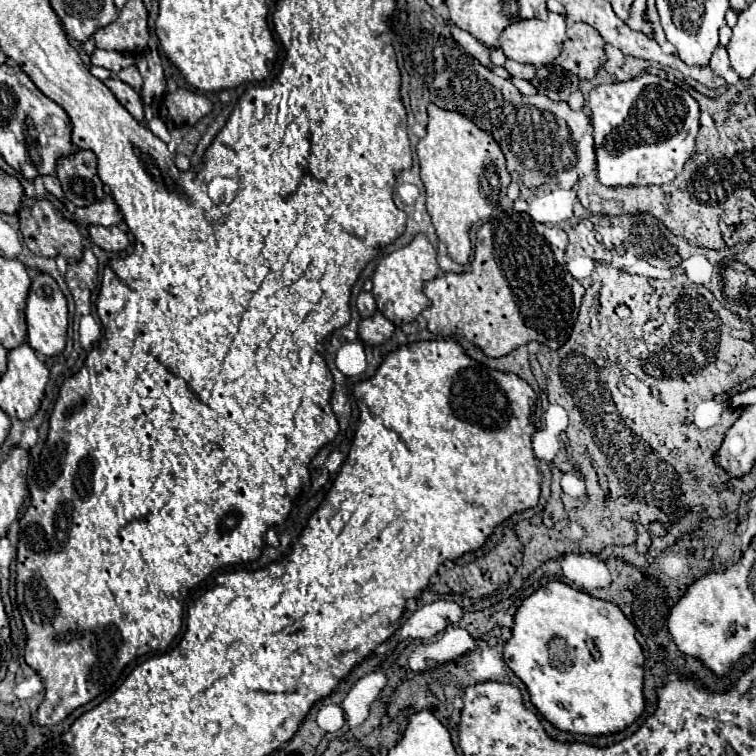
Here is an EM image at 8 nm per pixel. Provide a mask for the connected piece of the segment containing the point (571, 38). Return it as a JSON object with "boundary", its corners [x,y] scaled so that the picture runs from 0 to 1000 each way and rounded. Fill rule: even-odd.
{"boundary":[[[761,29],[750,37],[747,63],[734,85],[761,98],[766,106],[782,106],[800,79],[800,56],[795,45],[774,29]]]}

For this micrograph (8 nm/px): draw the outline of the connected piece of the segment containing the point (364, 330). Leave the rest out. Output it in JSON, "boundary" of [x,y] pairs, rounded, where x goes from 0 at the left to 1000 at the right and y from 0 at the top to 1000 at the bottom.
{"boundary":[[[496,413],[491,421],[483,421],[480,426],[475,426],[475,447],[480,455],[488,455],[488,458],[509,455],[517,447],[520,437],[522,431],[504,413]]]}

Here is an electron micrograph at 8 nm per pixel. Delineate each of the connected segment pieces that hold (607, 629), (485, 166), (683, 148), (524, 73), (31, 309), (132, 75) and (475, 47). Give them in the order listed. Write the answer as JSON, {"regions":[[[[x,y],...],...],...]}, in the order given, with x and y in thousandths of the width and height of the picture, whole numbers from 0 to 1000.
{"regions":[[[[742,767],[705,783],[681,812],[668,876],[697,907],[702,931],[737,966],[769,974],[824,968],[853,937],[853,868],[819,802],[782,791]]],[[[567,138],[567,164],[562,183],[552,190],[557,238],[565,254],[565,280],[583,320],[591,323],[594,339],[604,349],[618,349],[623,339],[620,304],[628,294],[649,286],[660,259],[671,251],[676,233],[668,222],[668,206],[657,188],[634,172],[607,148],[589,148]]],[[[851,98],[843,106],[787,114],[774,138],[784,161],[784,188],[790,206],[790,238],[798,246],[874,246],[888,241],[914,209],[925,175],[925,138],[885,106]]],[[[671,79],[668,82],[668,90],[673,93],[676,101],[681,103],[692,103],[692,106],[705,106],[708,103],[708,87],[697,87],[697,85],[687,85],[687,82],[679,82],[679,79]]],[[[62,362],[46,365],[36,394],[33,418],[36,418],[36,437],[38,437],[36,455],[57,471],[78,471],[86,463],[86,450],[89,450],[89,399],[75,373],[67,365]]],[[[168,87],[168,90],[163,90],[157,98],[157,106],[163,106],[163,108],[168,108],[179,122],[187,122],[187,114],[189,114],[189,103],[187,103],[187,98],[184,98],[184,93],[181,93],[181,87]]],[[[597,32],[597,45],[599,45],[599,50],[602,50],[602,56],[604,58],[610,58],[626,77],[631,77],[642,90],[647,90],[647,93],[652,93],[655,90],[655,85],[649,82],[649,77],[647,77],[647,66],[636,58],[636,56],[631,56],[620,42],[615,42],[615,40],[607,40],[604,34],[599,34]]]]}

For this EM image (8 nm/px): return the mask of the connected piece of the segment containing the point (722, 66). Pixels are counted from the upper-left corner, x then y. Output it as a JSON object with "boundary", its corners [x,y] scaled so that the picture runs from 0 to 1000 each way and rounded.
{"boundary":[[[951,61],[951,63],[943,69],[938,90],[940,90],[948,101],[956,101],[956,98],[964,93],[964,77],[962,77],[962,66],[959,66],[956,61]]]}

